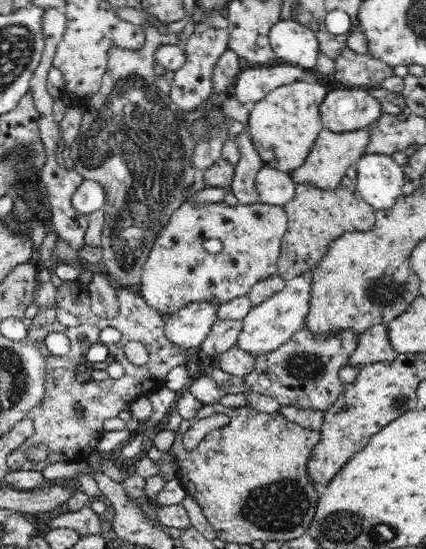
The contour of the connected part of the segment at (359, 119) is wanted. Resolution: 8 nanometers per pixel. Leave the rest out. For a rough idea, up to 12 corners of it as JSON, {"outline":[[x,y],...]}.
{"outline":[[366,89],[328,91],[319,106],[334,132],[364,128],[382,116]]}

